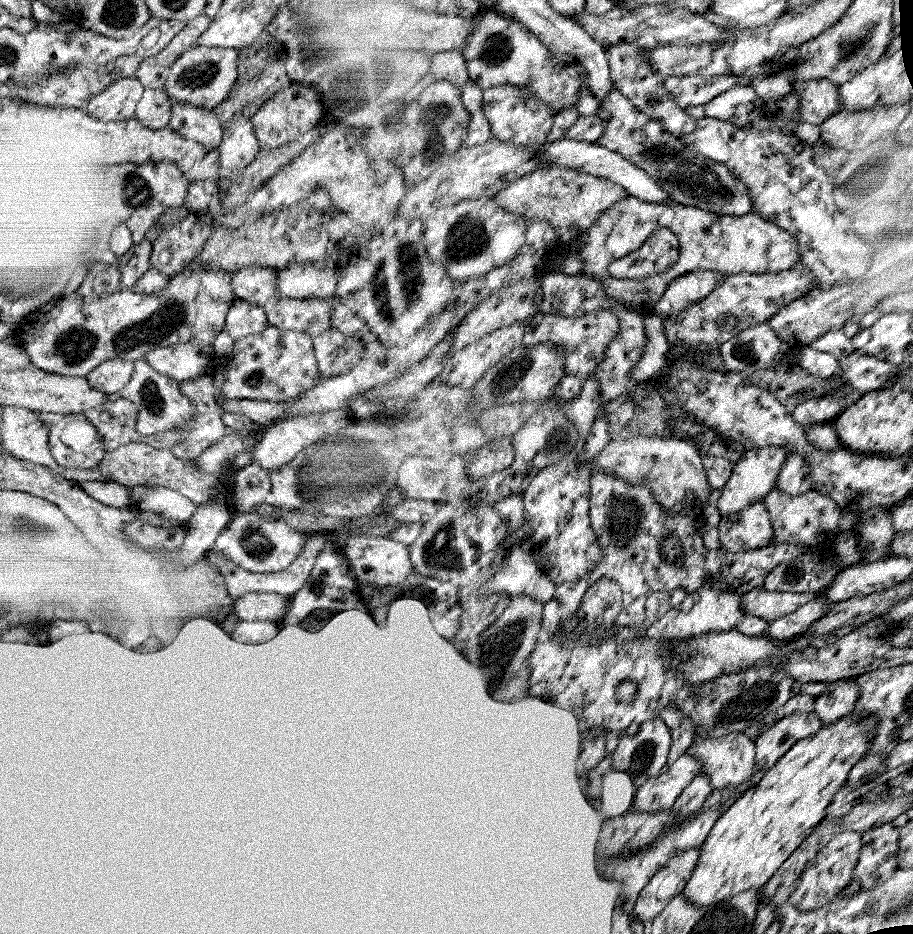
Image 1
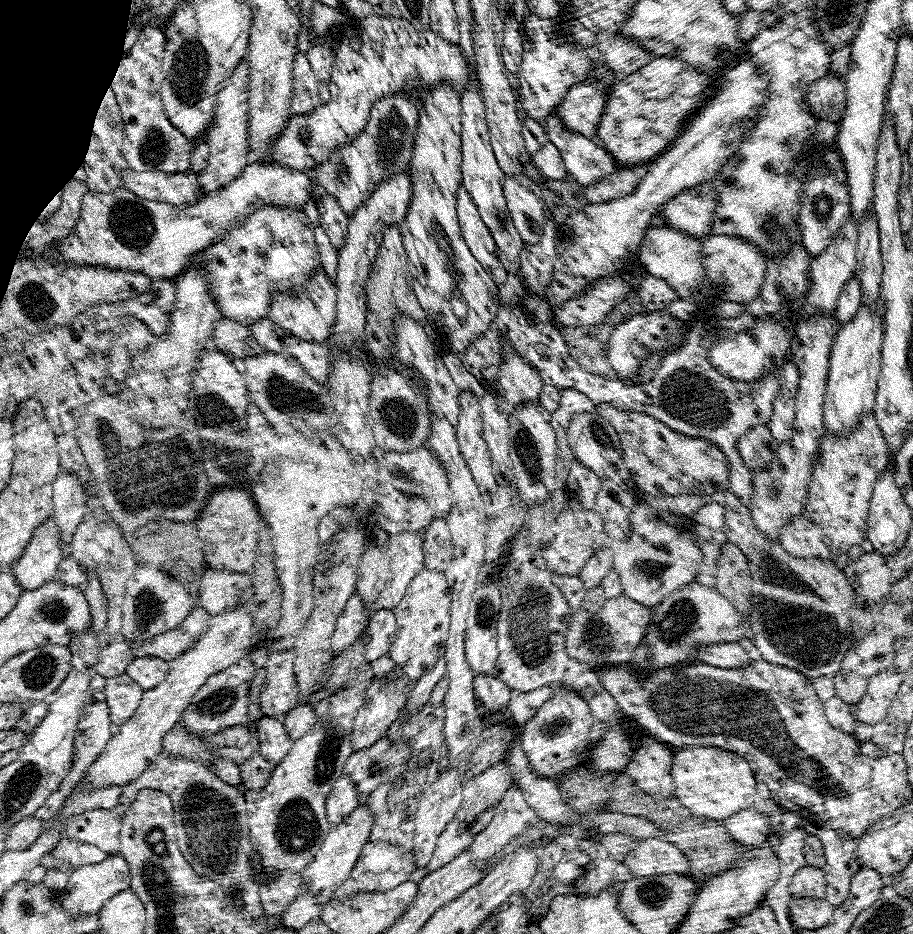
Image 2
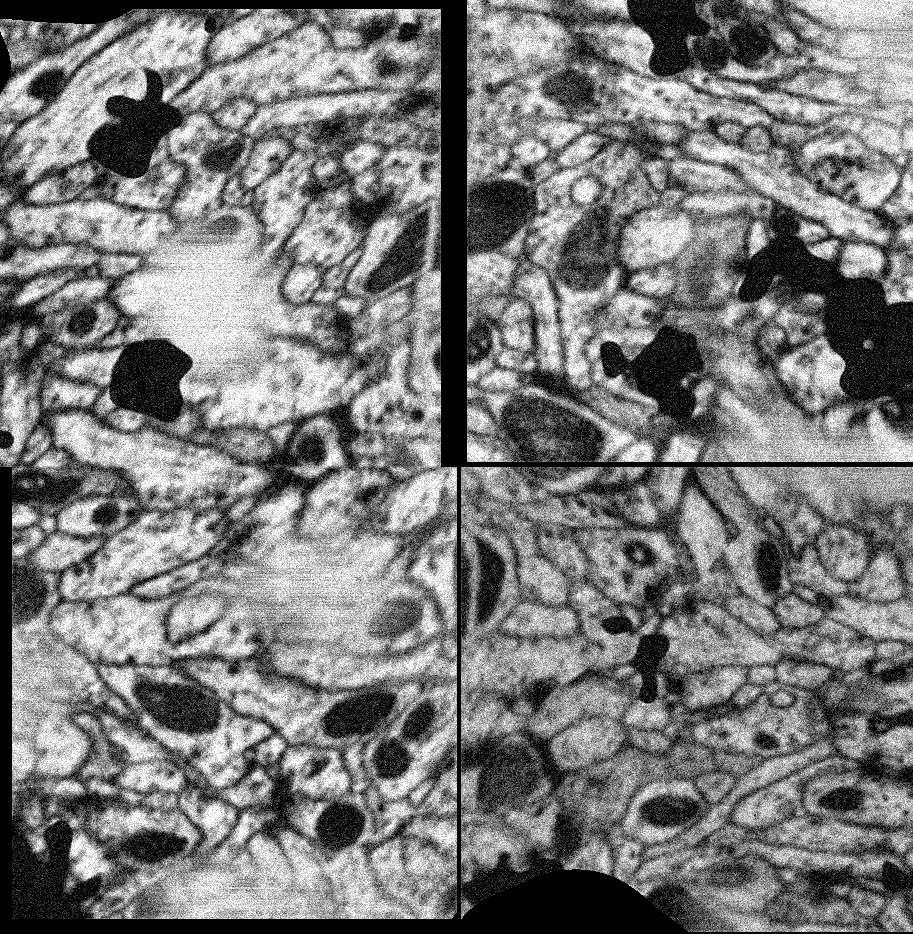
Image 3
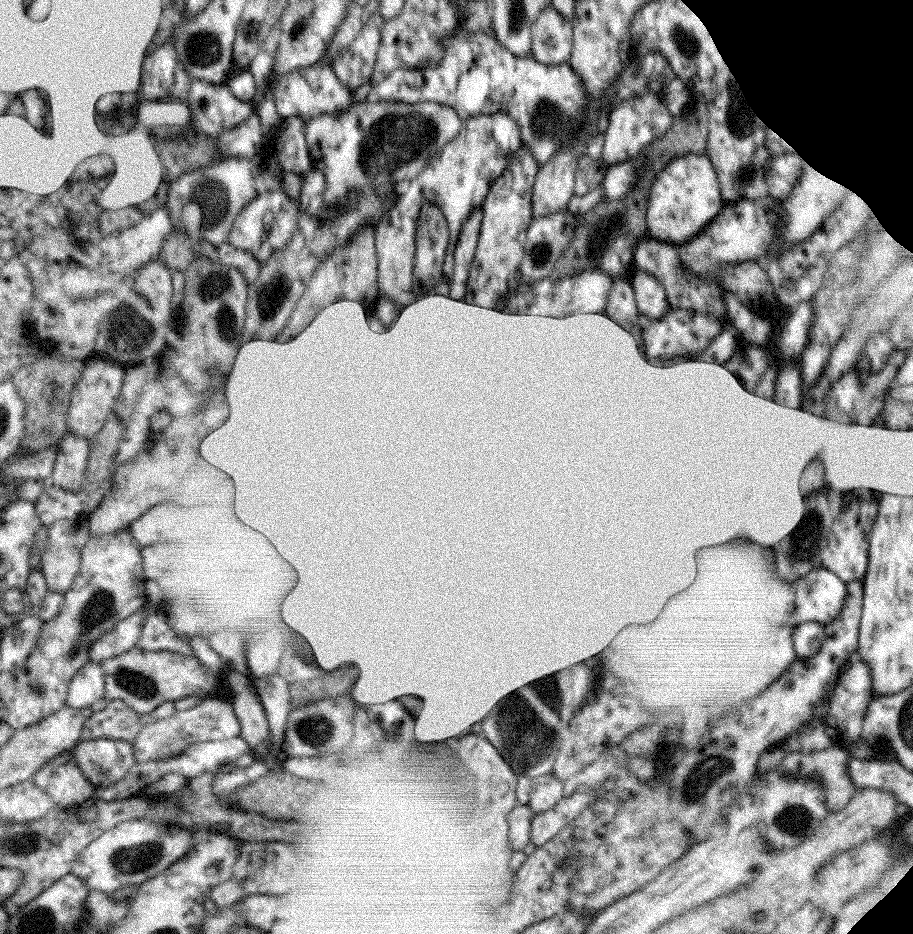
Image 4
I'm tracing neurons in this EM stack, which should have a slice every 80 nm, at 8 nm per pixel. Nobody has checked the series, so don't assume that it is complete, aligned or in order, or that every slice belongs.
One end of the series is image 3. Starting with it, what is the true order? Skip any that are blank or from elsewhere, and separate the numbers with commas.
3, 4, 1, 2

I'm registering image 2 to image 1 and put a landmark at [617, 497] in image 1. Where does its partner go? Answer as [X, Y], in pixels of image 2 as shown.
[667, 396]

